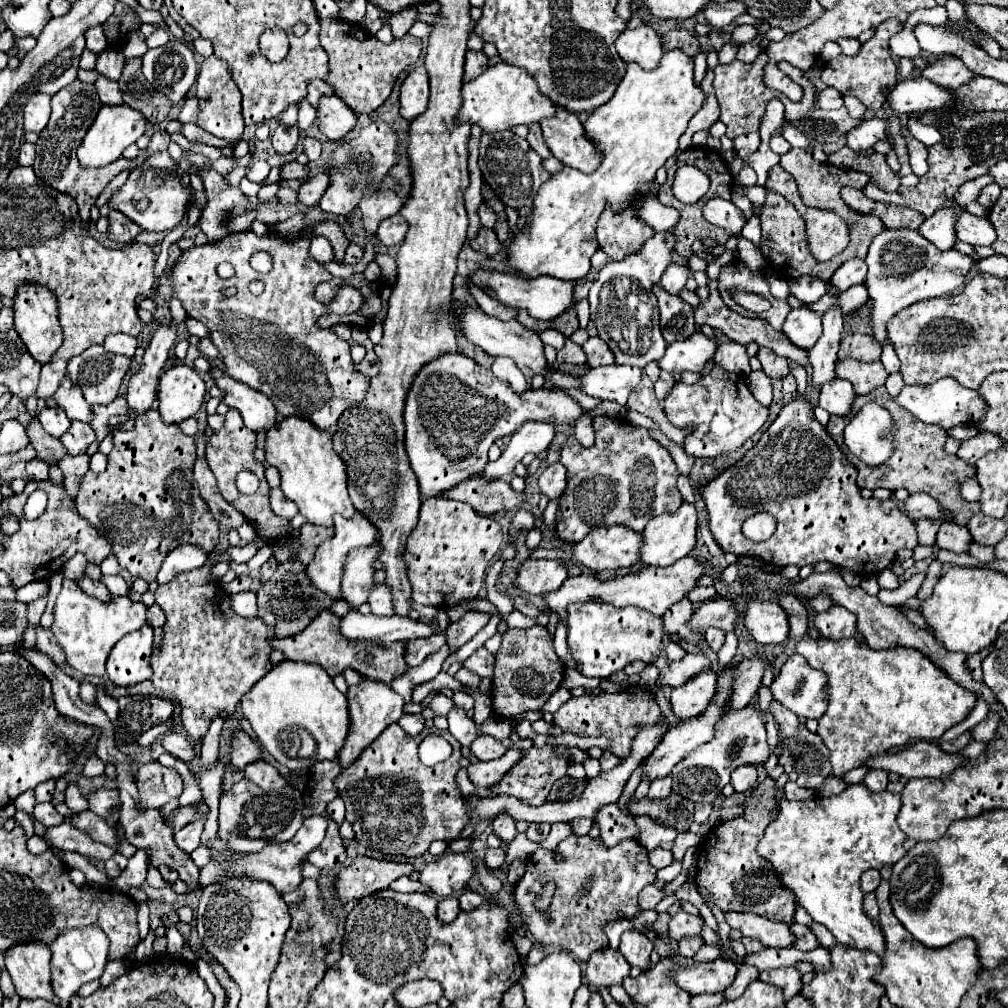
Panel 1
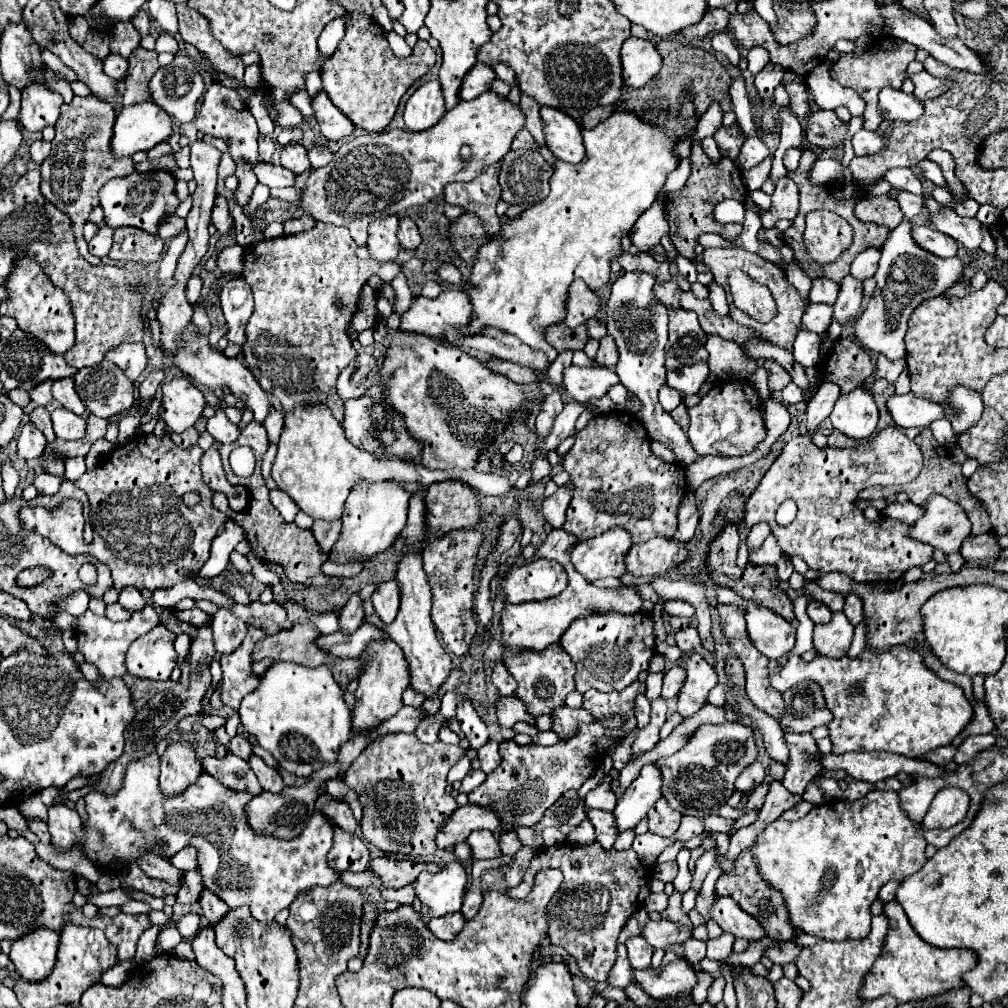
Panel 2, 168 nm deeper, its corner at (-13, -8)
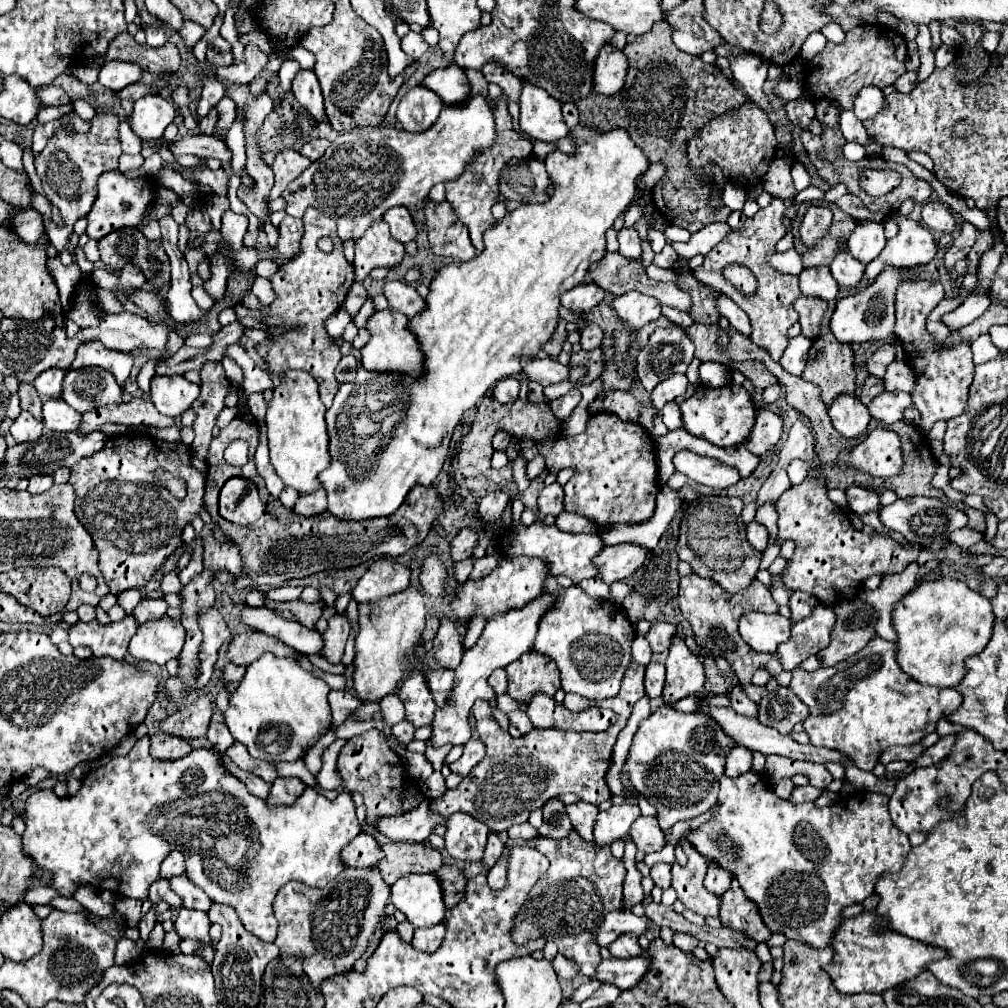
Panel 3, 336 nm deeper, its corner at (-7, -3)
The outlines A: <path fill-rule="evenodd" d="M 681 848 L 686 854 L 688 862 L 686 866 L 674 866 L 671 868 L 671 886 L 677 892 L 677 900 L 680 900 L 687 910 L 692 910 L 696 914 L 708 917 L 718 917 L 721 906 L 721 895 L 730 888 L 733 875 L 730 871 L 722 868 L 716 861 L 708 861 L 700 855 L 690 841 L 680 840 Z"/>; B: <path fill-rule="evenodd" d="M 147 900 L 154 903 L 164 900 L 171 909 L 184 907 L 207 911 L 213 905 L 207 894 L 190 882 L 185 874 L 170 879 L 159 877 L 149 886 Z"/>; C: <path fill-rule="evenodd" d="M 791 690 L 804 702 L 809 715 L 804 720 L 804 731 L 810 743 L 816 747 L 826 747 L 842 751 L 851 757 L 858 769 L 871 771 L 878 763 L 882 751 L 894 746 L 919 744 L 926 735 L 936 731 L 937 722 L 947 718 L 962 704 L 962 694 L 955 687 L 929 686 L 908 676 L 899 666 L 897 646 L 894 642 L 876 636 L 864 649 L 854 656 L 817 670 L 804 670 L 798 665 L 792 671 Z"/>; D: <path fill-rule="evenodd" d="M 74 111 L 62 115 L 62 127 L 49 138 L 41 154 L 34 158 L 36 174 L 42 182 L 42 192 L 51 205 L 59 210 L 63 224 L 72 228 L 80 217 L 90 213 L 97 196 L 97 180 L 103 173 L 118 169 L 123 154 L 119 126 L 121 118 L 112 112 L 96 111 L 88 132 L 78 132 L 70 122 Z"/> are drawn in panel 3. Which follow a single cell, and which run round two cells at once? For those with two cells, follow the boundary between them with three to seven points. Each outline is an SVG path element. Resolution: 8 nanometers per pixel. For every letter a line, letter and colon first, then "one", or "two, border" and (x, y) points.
A: two, border (709, 861), (704, 876), (704, 885), (710, 891), (720, 895)
B: two, border (168, 879), (170, 888), (181, 900), (182, 906)
C: one
D: one

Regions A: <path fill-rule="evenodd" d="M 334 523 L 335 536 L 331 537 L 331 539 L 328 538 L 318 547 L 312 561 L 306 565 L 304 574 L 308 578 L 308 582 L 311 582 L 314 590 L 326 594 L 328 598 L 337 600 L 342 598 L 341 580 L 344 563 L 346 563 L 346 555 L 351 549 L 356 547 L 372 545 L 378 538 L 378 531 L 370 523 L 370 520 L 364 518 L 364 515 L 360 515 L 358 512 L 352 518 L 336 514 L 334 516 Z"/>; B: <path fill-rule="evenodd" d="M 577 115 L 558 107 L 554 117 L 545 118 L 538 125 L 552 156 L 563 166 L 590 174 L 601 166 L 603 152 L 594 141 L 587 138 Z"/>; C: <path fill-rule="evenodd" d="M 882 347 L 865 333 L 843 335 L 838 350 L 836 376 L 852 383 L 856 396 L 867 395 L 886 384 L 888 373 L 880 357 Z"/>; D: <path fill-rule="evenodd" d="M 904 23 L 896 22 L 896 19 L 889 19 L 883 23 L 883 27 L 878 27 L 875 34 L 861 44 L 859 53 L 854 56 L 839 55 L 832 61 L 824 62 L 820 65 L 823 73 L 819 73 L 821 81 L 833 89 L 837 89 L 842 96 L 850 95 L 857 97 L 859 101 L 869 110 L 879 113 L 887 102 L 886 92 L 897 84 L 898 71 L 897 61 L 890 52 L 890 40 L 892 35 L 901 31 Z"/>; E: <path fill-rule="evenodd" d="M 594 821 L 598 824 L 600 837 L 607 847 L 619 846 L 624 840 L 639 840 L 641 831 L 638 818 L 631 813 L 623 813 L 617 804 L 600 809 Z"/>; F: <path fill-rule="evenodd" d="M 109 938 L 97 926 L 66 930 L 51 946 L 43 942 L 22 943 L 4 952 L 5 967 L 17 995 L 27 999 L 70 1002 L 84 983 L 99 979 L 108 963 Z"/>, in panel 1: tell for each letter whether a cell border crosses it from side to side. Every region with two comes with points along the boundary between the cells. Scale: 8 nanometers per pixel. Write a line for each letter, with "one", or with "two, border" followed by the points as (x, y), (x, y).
A: one
B: one
C: two, border (838, 360), (846, 357), (856, 358), (860, 361), (879, 360)
D: one
E: one
F: two, border (50, 946), (50, 985), (56, 998)

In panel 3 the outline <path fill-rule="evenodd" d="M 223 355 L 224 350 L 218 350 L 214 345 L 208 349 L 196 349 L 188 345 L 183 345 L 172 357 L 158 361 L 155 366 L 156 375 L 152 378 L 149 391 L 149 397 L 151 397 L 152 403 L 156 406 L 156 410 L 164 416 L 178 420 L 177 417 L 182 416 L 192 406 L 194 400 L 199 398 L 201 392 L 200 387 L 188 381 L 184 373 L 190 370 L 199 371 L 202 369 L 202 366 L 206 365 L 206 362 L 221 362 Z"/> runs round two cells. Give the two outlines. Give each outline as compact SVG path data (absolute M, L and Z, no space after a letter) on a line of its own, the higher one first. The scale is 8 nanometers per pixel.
M183 345L172 357L158 361L155 373L157 376L184 375L190 370L199 371L206 362L221 362L223 355L224 350L218 350L214 345L208 349Z
M154 375L152 378L149 397L152 403L156 406L156 410L164 416L172 417L178 420L178 416L182 416L194 403L196 398L199 398L201 389L196 384L188 381L184 375Z

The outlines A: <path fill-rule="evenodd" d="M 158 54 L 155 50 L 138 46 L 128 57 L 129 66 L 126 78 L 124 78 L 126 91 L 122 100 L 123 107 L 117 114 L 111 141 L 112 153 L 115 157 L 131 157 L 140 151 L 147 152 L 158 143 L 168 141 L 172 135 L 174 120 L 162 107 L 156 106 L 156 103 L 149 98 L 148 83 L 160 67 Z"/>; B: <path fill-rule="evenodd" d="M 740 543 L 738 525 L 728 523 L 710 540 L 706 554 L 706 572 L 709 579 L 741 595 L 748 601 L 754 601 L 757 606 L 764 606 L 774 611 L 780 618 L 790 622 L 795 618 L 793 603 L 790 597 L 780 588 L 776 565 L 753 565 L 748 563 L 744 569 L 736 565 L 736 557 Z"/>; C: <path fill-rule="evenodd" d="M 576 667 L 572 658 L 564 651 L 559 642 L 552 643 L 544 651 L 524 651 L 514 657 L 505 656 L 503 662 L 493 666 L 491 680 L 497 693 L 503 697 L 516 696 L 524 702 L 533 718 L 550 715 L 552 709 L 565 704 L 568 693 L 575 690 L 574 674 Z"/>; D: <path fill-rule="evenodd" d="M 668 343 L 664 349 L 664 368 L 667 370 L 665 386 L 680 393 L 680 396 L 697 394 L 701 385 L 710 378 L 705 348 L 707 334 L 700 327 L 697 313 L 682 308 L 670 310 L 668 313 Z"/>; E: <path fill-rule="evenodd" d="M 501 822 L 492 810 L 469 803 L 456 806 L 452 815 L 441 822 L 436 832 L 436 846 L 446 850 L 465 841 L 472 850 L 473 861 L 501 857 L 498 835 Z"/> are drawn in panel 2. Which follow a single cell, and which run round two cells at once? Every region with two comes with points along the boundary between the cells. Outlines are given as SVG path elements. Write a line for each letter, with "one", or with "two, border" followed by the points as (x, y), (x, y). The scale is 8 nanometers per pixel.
A: two, border (150, 100), (136, 104), (123, 106)
B: one
C: two, border (503, 662), (507, 672), (515, 681), (515, 695)
D: two, border (706, 362), (700, 361), (693, 365), (682, 366), (679, 369), (667, 372)
E: two, border (496, 834), (488, 828), (475, 829), (465, 841)

